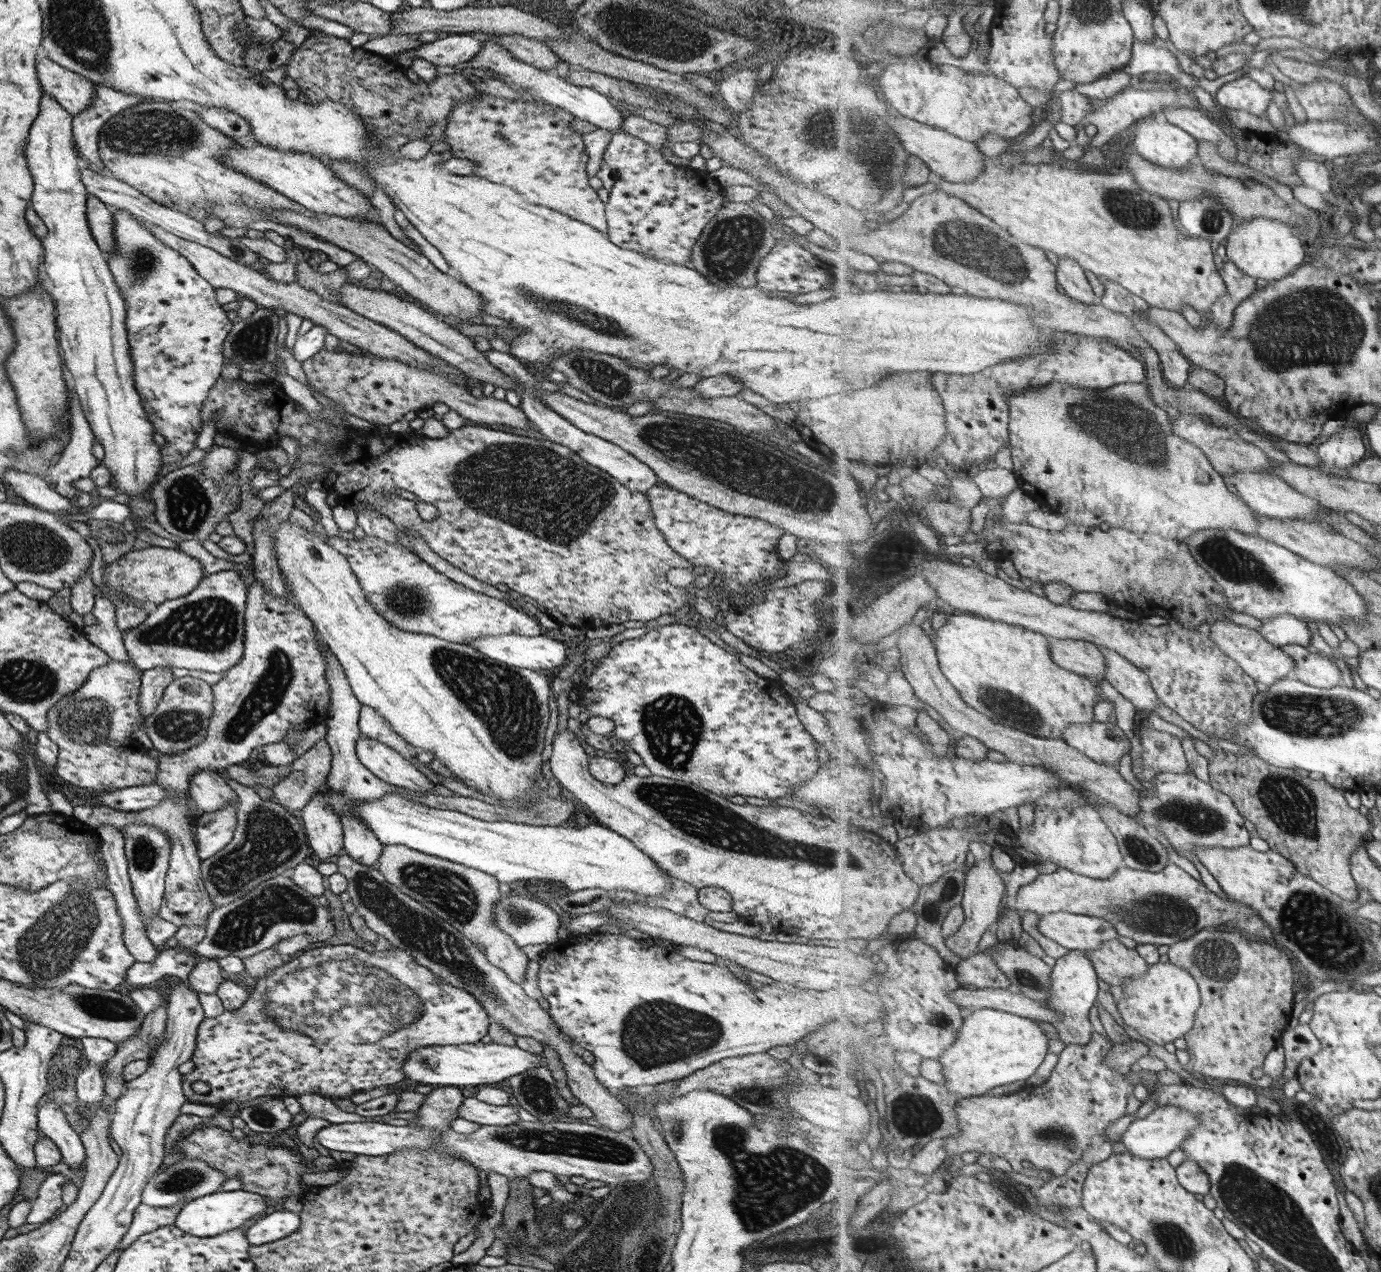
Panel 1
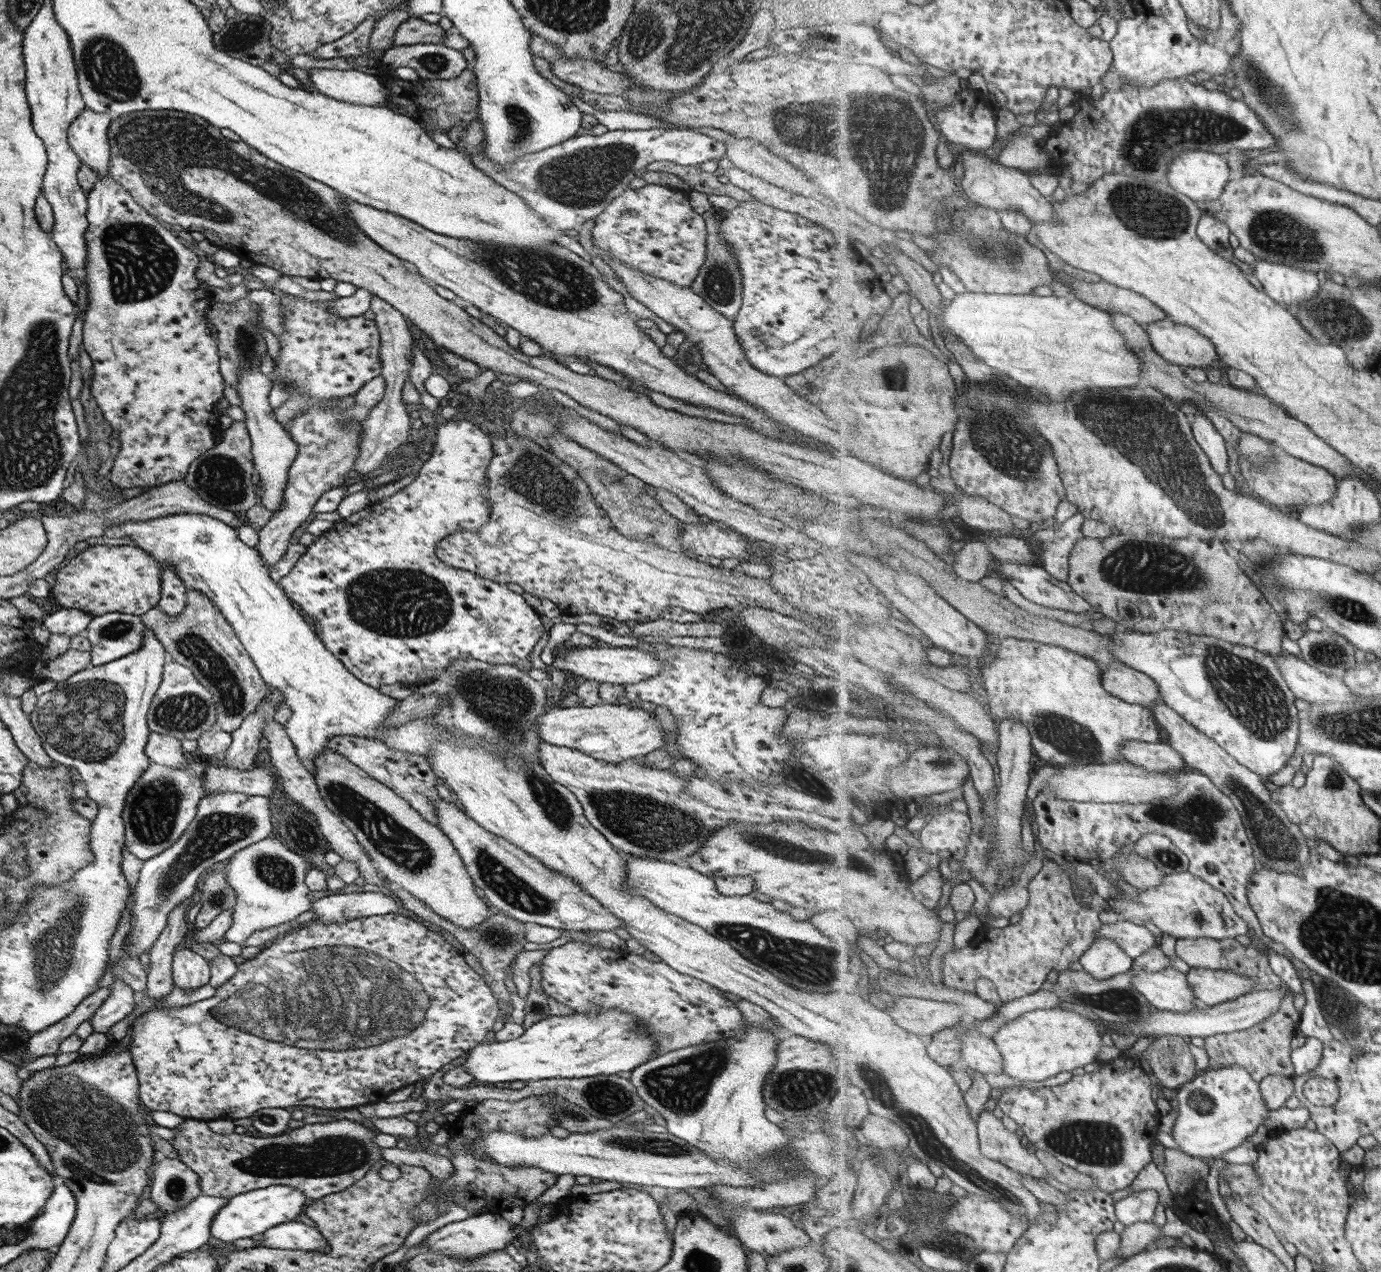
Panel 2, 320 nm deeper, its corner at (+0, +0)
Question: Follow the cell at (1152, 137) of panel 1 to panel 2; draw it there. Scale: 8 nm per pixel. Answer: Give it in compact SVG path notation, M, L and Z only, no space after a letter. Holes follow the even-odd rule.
M1208 151L1185 152L1172 161L1167 182L1196 202L1217 200L1231 178L1227 158Z

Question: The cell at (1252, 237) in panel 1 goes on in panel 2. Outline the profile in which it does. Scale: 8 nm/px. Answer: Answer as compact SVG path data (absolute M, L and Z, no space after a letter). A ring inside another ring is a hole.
M1256 259L1253 265L1263 291L1285 307L1309 302L1321 291L1321 282L1315 272L1268 260Z

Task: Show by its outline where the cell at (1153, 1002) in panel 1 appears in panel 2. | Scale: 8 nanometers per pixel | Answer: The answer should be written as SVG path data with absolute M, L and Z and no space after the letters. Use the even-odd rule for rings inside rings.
M1191 968L1187 976L1197 999L1209 1007L1236 1000L1255 991L1255 982L1239 972Z

